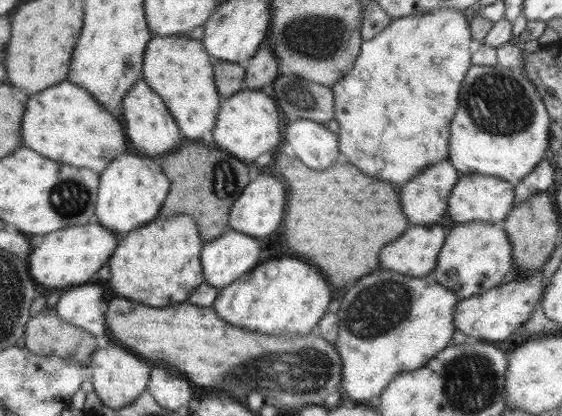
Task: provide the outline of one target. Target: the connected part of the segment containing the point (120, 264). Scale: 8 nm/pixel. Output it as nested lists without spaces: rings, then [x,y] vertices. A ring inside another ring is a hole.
[[[176,215],[174,217],[156,217],[150,223],[138,227],[124,234],[118,242],[116,250],[112,253],[110,264],[110,280],[108,281],[113,293],[119,297],[127,298],[132,302],[144,306],[160,308],[187,302],[191,293],[202,283],[204,275],[202,270],[201,251],[202,238],[196,222],[191,215]]]

